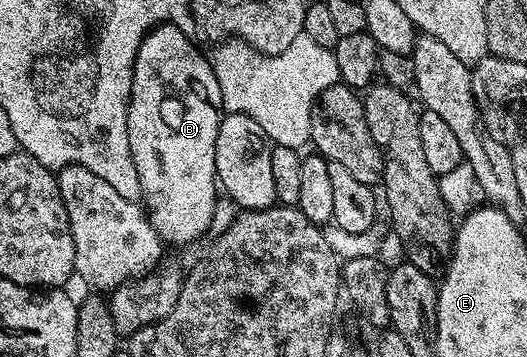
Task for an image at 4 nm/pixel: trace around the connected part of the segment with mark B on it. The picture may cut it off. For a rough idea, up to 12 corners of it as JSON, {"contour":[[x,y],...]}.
{"contour":[[175,22],[134,61],[128,140],[165,244],[208,233],[224,105]]}

